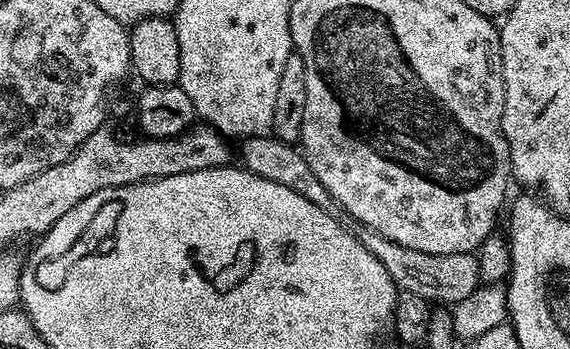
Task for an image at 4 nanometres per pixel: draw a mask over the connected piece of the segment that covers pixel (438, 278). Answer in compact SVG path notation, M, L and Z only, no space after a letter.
M357 225L354 233L367 250L378 256L382 268L390 272L390 280L396 285L397 291L405 290L425 298L430 304L457 304L466 300L481 285L475 253L454 252L450 256L434 256L430 252L414 252L412 248L402 248L402 244L394 244L392 240L386 240L386 236L365 226Z

